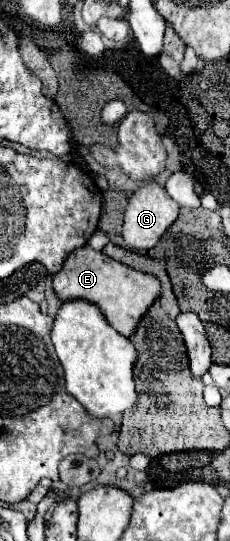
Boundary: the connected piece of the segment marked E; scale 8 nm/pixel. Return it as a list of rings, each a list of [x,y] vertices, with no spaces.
[[[88,244],[68,256],[62,270],[54,274],[52,282],[54,292],[62,302],[88,300],[96,304],[108,324],[116,332],[122,332],[122,336],[126,338],[136,330],[136,324],[140,322],[142,314],[152,306],[152,300],[156,300],[160,294],[160,282],[154,276],[128,268],[108,258],[104,252],[92,250]]]

